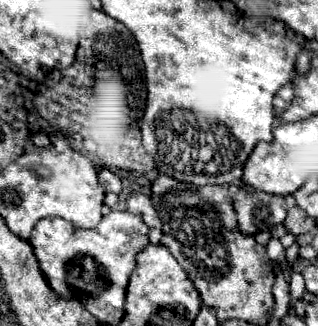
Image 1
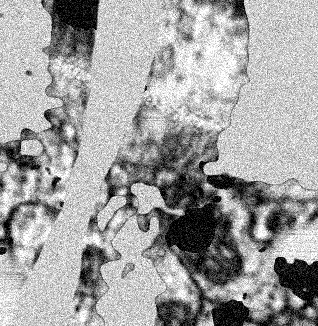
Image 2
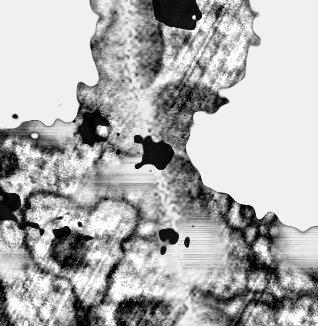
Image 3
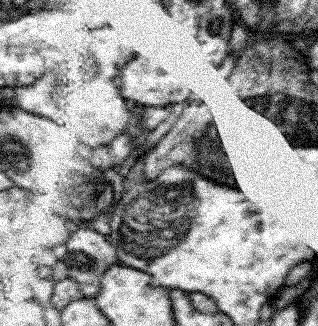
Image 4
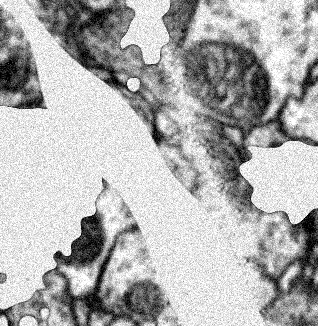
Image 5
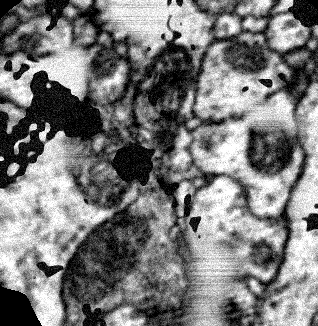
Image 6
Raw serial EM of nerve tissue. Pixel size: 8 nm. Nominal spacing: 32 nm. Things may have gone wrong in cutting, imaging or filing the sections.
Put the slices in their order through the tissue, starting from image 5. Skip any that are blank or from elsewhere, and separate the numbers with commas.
5, 4, 6, 1, 2, 3

